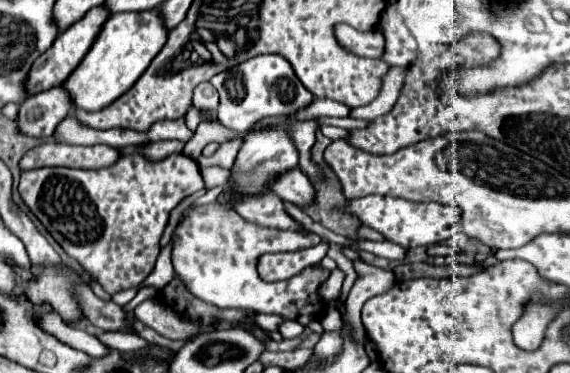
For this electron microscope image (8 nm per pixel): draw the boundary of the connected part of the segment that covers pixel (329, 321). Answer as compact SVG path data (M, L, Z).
M330 309L326 313L326 317L320 321L324 331L340 331L342 329L342 317L340 317L340 311L338 309Z

